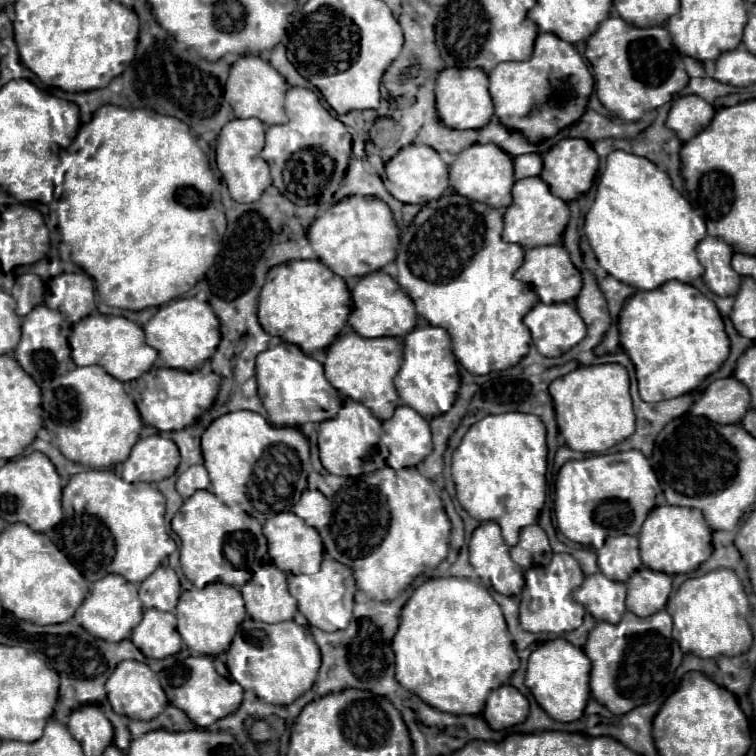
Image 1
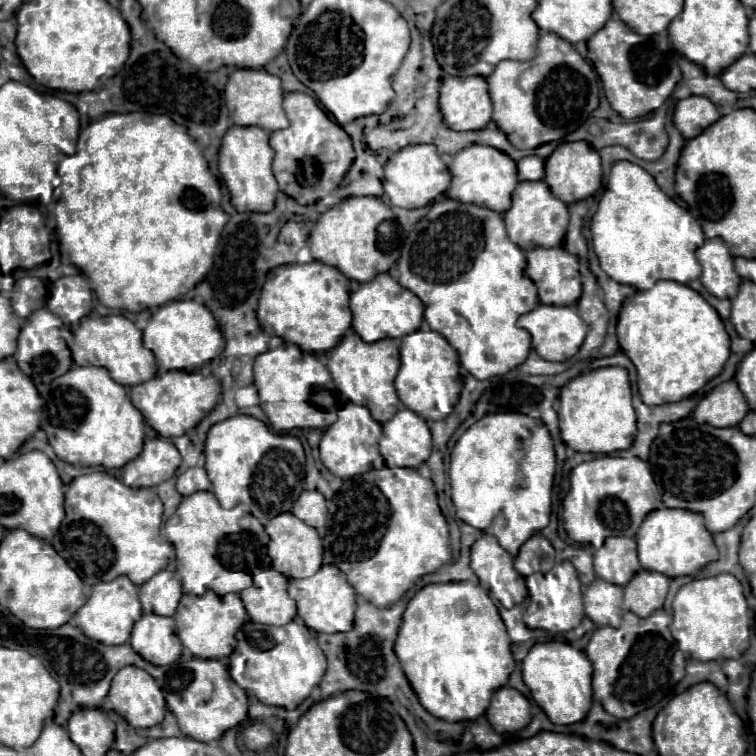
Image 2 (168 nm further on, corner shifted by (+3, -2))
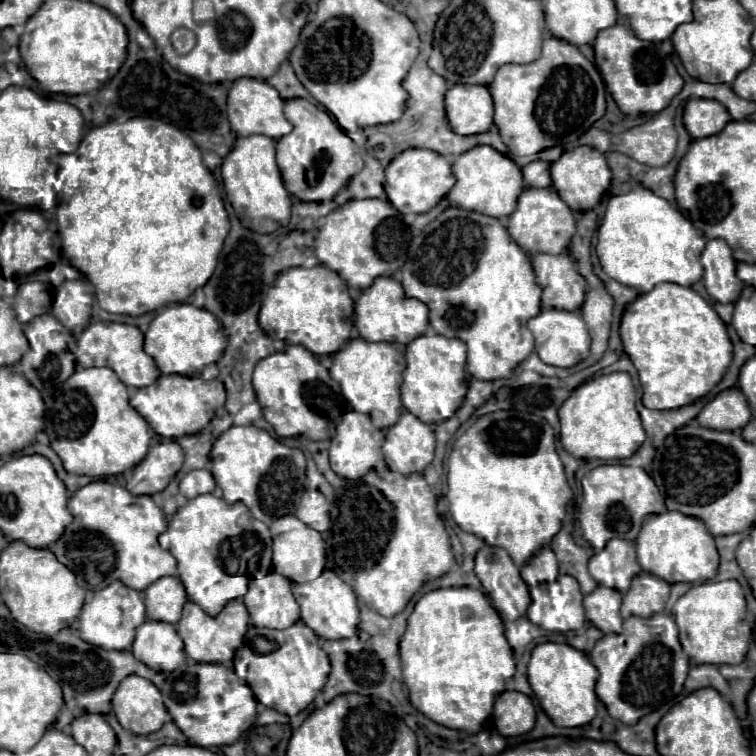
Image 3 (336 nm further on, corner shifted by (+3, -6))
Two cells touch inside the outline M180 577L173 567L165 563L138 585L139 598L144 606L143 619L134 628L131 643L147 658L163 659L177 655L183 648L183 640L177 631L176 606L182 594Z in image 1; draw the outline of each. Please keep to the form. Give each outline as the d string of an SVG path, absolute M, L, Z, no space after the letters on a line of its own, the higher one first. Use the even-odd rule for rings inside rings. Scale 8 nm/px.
M165 563L138 585L138 593L144 609L175 612L182 594L180 577L173 567Z
M144 609L143 619L130 637L131 643L147 658L163 659L177 655L183 648L177 623L175 612Z

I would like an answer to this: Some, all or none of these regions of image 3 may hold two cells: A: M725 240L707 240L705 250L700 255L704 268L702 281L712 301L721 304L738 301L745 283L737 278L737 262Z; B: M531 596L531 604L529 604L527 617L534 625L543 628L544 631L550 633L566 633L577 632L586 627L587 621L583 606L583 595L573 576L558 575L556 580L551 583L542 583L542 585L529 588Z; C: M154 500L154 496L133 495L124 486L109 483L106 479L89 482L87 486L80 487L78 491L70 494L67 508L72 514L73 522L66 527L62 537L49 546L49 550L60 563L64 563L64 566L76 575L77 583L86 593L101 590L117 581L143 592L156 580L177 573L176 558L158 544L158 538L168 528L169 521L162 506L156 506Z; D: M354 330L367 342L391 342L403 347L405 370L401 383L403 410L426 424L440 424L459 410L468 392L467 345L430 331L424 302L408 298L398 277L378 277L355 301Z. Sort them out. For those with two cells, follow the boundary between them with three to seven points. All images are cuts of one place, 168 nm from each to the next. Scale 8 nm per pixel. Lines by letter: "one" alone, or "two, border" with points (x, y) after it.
A: one
B: one
C: one
D: two, border (430, 331), (418, 335), (403, 347)

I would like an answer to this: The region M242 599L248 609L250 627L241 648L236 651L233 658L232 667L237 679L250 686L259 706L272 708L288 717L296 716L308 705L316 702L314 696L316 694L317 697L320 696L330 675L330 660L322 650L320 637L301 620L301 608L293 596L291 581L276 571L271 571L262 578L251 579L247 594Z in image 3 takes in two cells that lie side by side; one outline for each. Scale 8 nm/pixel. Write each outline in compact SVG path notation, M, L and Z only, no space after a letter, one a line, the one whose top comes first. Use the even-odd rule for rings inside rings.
M276 571L265 574L262 578L251 579L247 594L242 597L248 609L250 625L270 629L286 629L301 620L301 608L296 602L291 589L291 581Z
M303 620L286 629L250 625L241 648L234 655L232 667L237 679L253 690L259 706L272 708L288 717L296 716L316 702L314 696L320 696L331 670L320 637Z

